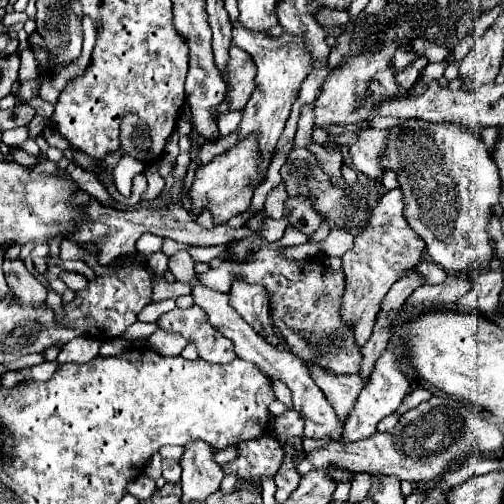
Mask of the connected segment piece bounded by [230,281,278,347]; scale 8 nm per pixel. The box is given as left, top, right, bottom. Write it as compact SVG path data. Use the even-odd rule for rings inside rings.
M234 281L230 291L230 305L246 323L252 325L252 329L258 335L264 335L270 345L278 345L278 337L270 319L270 307L268 307L268 293L260 285L248 285L244 281Z

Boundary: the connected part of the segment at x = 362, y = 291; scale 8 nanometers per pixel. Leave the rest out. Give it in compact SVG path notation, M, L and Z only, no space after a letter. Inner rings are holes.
M392 189L386 191L384 197L378 201L378 207L372 209L372 215L368 219L368 225L362 229L362 233L354 239L354 247L342 255L342 271L346 277L346 289L342 295L342 307L340 315L342 321L354 331L354 339L358 347L362 347L374 327L376 313L380 311L380 303L392 283L396 279L418 265L422 251L426 243L422 243L420 235L416 235L410 225L404 219L404 201L402 201L402 191Z

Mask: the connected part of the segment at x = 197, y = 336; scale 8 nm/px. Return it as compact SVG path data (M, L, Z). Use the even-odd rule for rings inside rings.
M192 305L190 309L168 311L158 317L156 325L162 331L178 333L188 343L196 345L198 357L208 363L224 365L237 357L232 341L210 325L206 314L198 305Z

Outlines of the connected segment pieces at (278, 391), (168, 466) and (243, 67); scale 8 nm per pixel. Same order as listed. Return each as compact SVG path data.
M274 380L273 386L274 386L273 389L276 400L287 405L289 409L292 409L293 404L292 404L292 394L290 389L288 389L288 387L280 380Z
M162 461L162 477L168 483L178 483L180 481L180 465L174 461Z
M230 47L230 67L226 67L226 95L230 95L230 111L240 111L254 93L254 61L240 47Z

